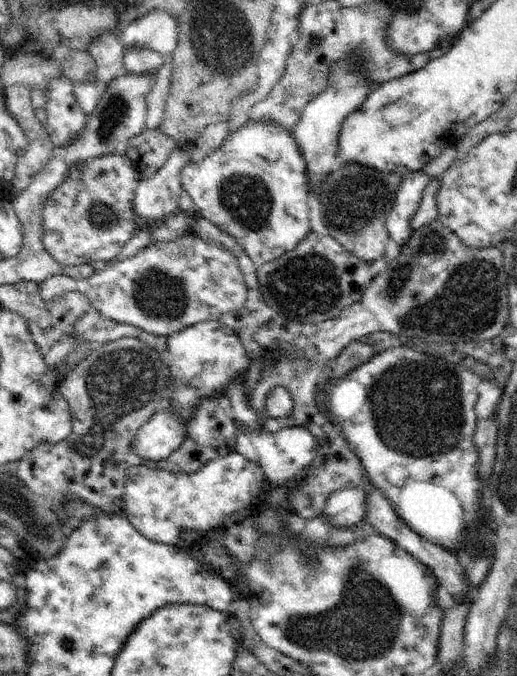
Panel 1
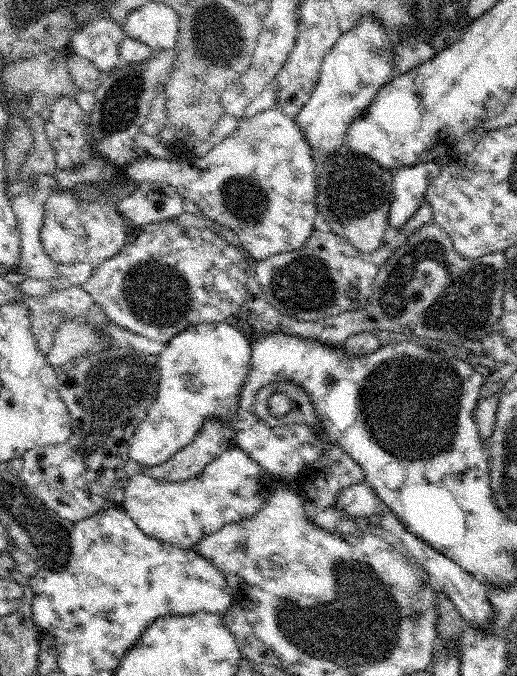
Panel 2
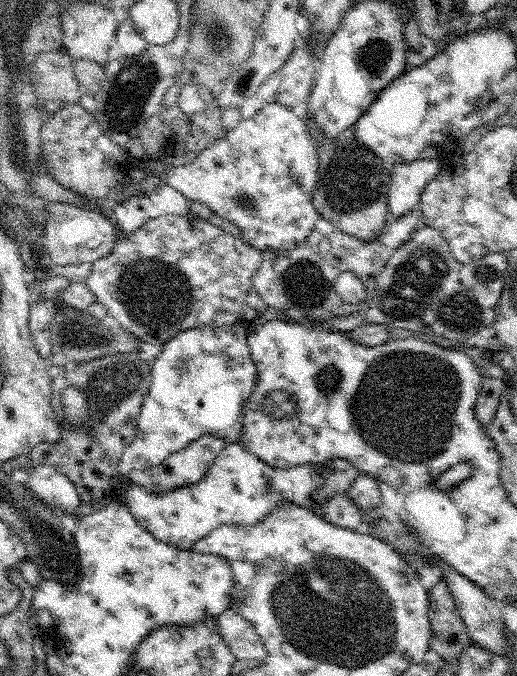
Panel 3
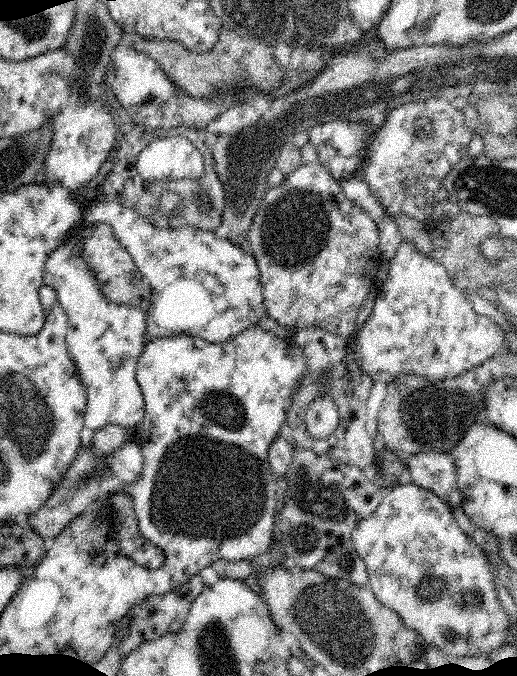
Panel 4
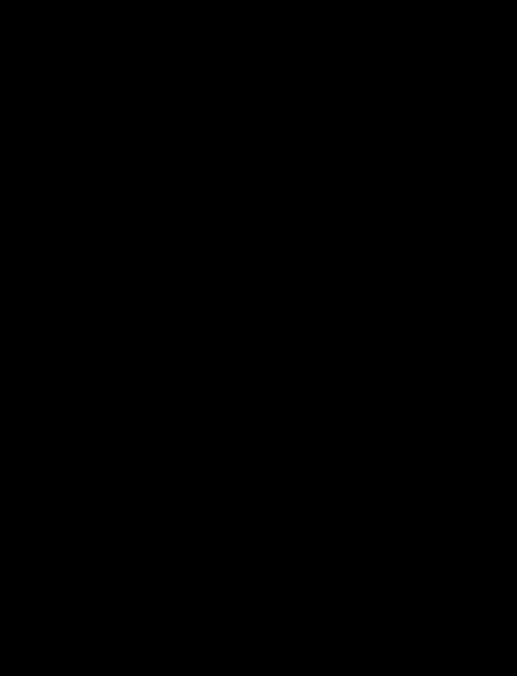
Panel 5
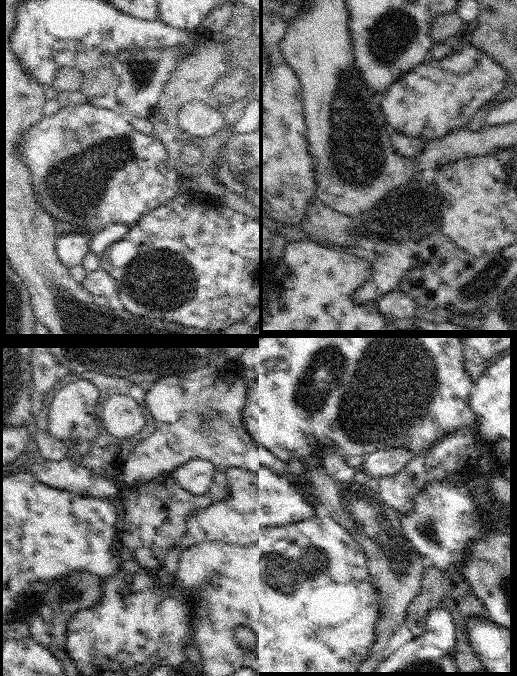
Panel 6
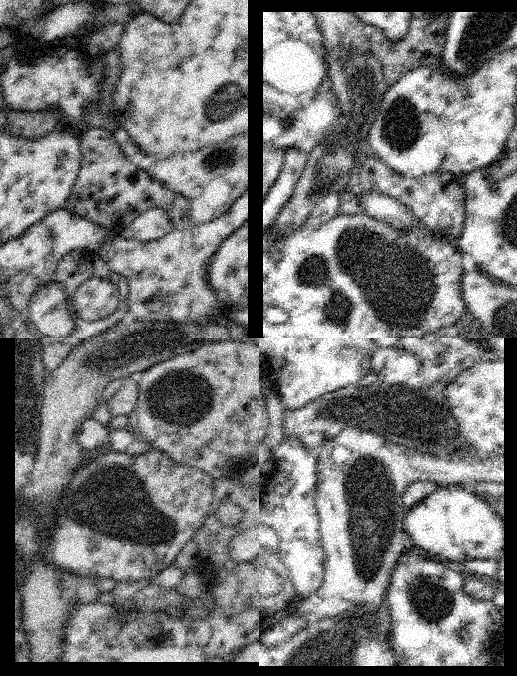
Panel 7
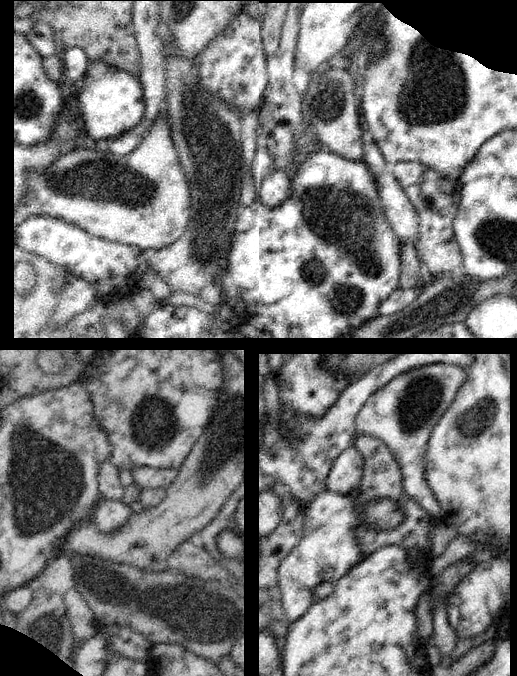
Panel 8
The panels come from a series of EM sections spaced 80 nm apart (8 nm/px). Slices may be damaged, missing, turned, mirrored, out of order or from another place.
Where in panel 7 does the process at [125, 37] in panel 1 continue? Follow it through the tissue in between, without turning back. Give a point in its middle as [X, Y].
[333, 654]

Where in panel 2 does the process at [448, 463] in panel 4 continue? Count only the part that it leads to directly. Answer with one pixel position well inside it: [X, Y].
[411, 184]

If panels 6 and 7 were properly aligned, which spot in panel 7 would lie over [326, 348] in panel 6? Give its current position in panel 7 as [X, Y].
[333, 321]

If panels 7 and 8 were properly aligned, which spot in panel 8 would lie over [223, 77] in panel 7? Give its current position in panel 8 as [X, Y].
[504, 416]

